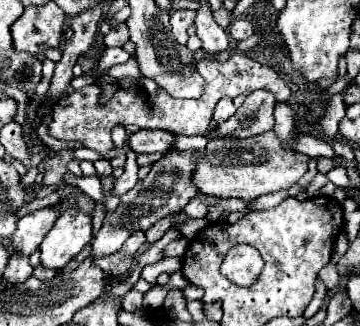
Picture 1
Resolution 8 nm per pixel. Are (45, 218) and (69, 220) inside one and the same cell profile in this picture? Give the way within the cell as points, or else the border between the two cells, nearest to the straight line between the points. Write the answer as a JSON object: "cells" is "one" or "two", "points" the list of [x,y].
{"cells":"two","points":[[39,249],[43,238],[55,225],[55,222],[58,221],[62,211]]}

